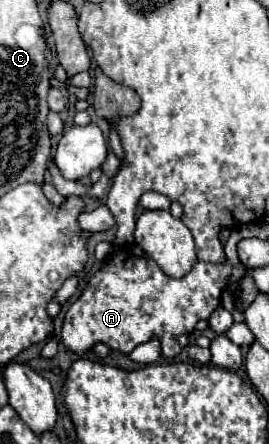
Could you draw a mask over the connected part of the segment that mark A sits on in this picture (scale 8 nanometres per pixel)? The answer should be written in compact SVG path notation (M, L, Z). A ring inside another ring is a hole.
M129 243L117 247L107 259L107 267L91 277L81 297L69 307L61 329L61 341L71 353L85 355L97 343L121 353L131 353L137 345L159 339L161 357L173 359L183 349L177 337L193 333L197 321L207 319L213 309L221 305L223 291L243 275L245 267L241 263L235 267L225 259L223 263L199 261L185 277L173 279L165 275L139 245ZM115 283L119 283L119 289Z

